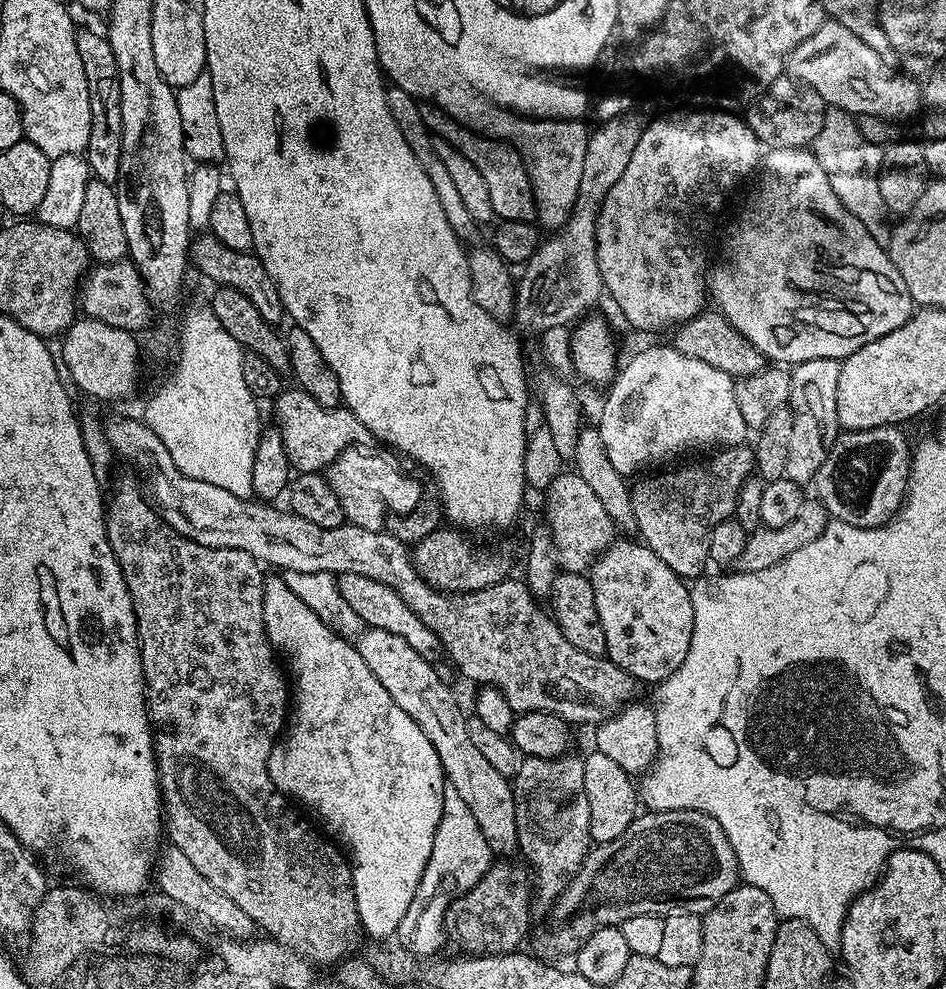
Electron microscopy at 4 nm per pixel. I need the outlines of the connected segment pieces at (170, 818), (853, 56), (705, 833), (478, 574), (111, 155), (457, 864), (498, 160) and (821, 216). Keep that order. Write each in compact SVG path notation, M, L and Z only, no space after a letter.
M132 474L122 477L116 484L116 493L107 497L104 521L110 550L114 550L114 558L118 558L118 566L122 568L122 578L130 590L130 598L136 615L136 633L140 639L140 657L144 671L144 691L148 698L148 718L154 729L156 769L160 775L160 797L164 799L166 836L167 839L172 839L169 840L171 847L182 850L182 854L190 858L191 864L213 886L218 886L218 890L222 890L222 894L226 894L226 898L231 898L241 910L246 910L246 914L250 914L250 918L261 933L277 940L282 946L294 950L301 958L313 965L332 963L335 965L343 961L351 953L348 951L351 950L352 943L356 940L356 932L358 936L361 931L358 902L354 902L352 865L346 859L345 853L331 839L325 838L319 831L316 833L299 816L301 813L293 807L288 797L283 796L274 786L268 769L270 750L280 739L290 716L290 684L272 643L268 641L266 626L262 618L265 569L259 560L246 554L246 550L198 546L198 542L178 534L178 530L170 527L153 510L137 477Z
M825 19L821 28L814 30L814 34L806 38L806 42L799 44L788 55L786 72L791 79L815 90L823 98L825 105L849 112L856 118L877 116L888 121L903 122L902 120L910 119L915 112L917 115L922 108L921 85L911 75L885 62L882 54L870 50L870 46L866 46L866 42L858 38L858 34L850 34L850 30L846 30L846 26L836 20Z
M670 810L669 812L645 811L643 814L637 815L636 819L630 822L630 826L626 826L626 830L622 830L622 834L618 834L618 838L614 838L614 842L597 844L589 851L588 857L582 862L582 866L576 871L572 881L564 888L563 894L558 897L555 904L551 905L549 912L552 913L548 916L548 932L541 934L540 945L534 948L535 955L541 958L556 958L552 956L571 957L584 945L586 938L594 930L598 930L599 928L615 928L622 922L626 922L626 918L634 918L634 914L659 913L661 911L660 904L666 903L667 900L718 901L726 894L730 894L730 890L734 890L737 884L741 883L741 880L740 867L734 854L734 846L730 846L730 838L726 838L722 826L718 826L718 822L714 818L710 818L710 814L695 812L694 810Z
M441 526L411 545L412 561L422 578L439 592L473 592L509 579L508 560L500 552L479 552L455 526Z
M102 46L102 56L84 56L82 70L86 70L86 86L90 86L90 142L86 142L86 150L82 156L88 161L89 170L95 179L115 185L120 179L123 124L122 102L119 98L118 65L110 46Z
M451 786L445 787L442 818L434 834L434 850L430 850L430 862L426 862L422 882L414 894L414 902L410 902L410 910L406 910L406 918L402 918L395 934L399 947L417 958L432 958L439 953L436 951L446 944L444 911L456 897L469 892L494 863L494 853L480 835L471 834L460 841L460 815L463 817L467 811L466 802L458 798Z
M425 103L420 113L433 137L454 146L459 152L466 154L470 162L474 162L478 174L482 174L482 179L490 189L490 202L500 220L526 222L537 219L536 201L532 199L532 183L528 181L524 158L511 144L503 140L494 140L490 136L482 136L470 128L465 128L463 124L459 124L453 116L437 108L435 104Z
M773 148L765 151L762 156L762 173L764 185L760 188L760 197L728 228L724 236L724 245L720 248L720 257L715 257L714 263L706 273L706 288L710 293L715 307L721 316L727 320L738 334L742 334L756 349L764 355L765 361L775 362L780 366L795 366L813 360L814 358L830 358L843 361L845 356L854 354L866 342L874 342L882 338L882 334L890 334L890 330L898 330L907 322L914 311L912 295L906 290L906 282L902 282L902 274L894 266L892 257L888 255L885 245L874 242L870 230L866 230L864 223L834 194L834 186L830 186L830 178L819 164L818 158L808 148Z

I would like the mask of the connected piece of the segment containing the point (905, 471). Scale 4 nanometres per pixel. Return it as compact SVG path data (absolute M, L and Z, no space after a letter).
M882 426L853 432L844 430L837 436L830 454L826 454L826 462L822 462L822 470L818 470L814 481L815 499L824 503L832 520L841 520L859 528L880 528L904 507L914 452L911 447L908 449L908 440L900 432L903 431L899 427Z

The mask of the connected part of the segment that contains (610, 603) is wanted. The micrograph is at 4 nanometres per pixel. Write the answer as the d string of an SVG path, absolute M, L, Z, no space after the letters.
M617 538L592 561L590 567L590 579L594 586L594 602L598 606L598 618L602 618L602 630L606 630L606 656L607 659L613 660L622 670L626 670L637 682L644 680L649 686L655 686L668 680L670 674L674 674L674 670L678 670L678 666L682 666L682 662L686 662L686 650L690 650L690 638L694 634L694 606L692 605L692 594L689 585L678 574L674 574L674 570L670 570L670 566L666 566L666 562L662 562L662 558L658 558L658 554L654 554L654 550L650 550L648 545L643 542L635 542L631 544L631 539Z

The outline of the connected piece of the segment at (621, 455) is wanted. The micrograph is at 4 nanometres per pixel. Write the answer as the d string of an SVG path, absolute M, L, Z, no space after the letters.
M673 346L644 348L625 364L623 361L612 383L607 385L606 392L608 397L600 408L598 421L602 446L606 446L606 454L614 470L618 470L618 474L625 478L643 473L647 464L662 463L664 456L678 455L680 448L731 448L743 445L747 441L744 439L750 436L750 429L746 422L742 422L742 414L738 410L736 380L718 370L718 366L709 366L698 358L687 357Z

